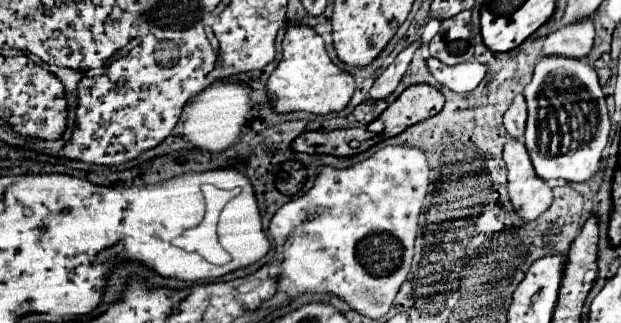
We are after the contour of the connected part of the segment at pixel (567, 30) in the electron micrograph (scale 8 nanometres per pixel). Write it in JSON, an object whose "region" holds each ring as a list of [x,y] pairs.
{"region":[[[581,21],[577,25],[563,25],[561,29],[553,31],[545,43],[541,57],[587,57],[593,49],[593,21]]]}

